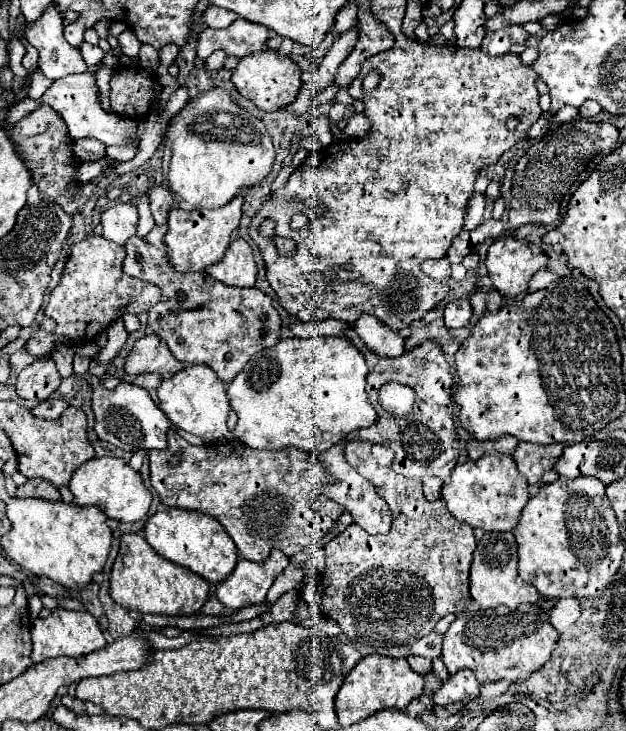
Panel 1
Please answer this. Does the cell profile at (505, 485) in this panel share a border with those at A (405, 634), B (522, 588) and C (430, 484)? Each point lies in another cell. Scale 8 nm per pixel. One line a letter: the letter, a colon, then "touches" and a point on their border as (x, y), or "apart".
A: touches (454, 516)
B: touches (499, 531)
C: touches (441, 489)

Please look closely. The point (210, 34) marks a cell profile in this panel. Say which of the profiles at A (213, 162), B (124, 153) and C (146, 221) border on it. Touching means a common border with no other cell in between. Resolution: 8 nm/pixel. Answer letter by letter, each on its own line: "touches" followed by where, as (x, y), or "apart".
A: apart
B: apart
C: apart

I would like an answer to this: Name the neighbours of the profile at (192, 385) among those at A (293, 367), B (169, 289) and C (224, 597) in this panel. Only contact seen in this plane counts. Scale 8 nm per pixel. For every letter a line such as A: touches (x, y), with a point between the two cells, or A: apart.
A: touches (227, 398)
B: touches (211, 368)
C: apart

